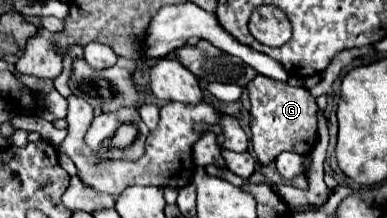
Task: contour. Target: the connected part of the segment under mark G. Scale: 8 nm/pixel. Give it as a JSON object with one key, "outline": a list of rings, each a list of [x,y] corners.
{"outline":[[[258,75],[248,87],[250,95],[250,129],[252,129],[252,147],[254,155],[260,163],[270,163],[276,159],[282,151],[294,151],[294,153],[310,153],[316,143],[316,99],[314,95],[304,87],[292,87],[290,83],[274,81],[264,75]]]}

